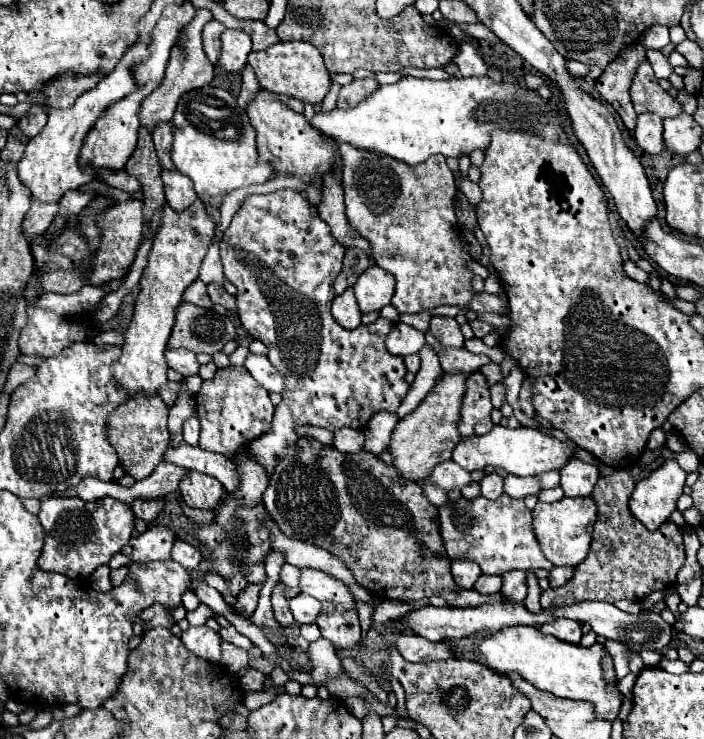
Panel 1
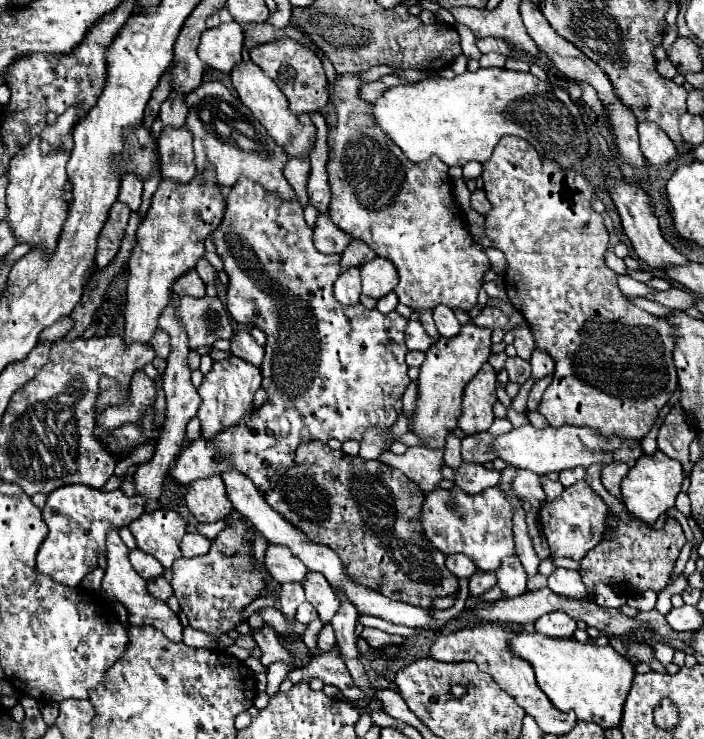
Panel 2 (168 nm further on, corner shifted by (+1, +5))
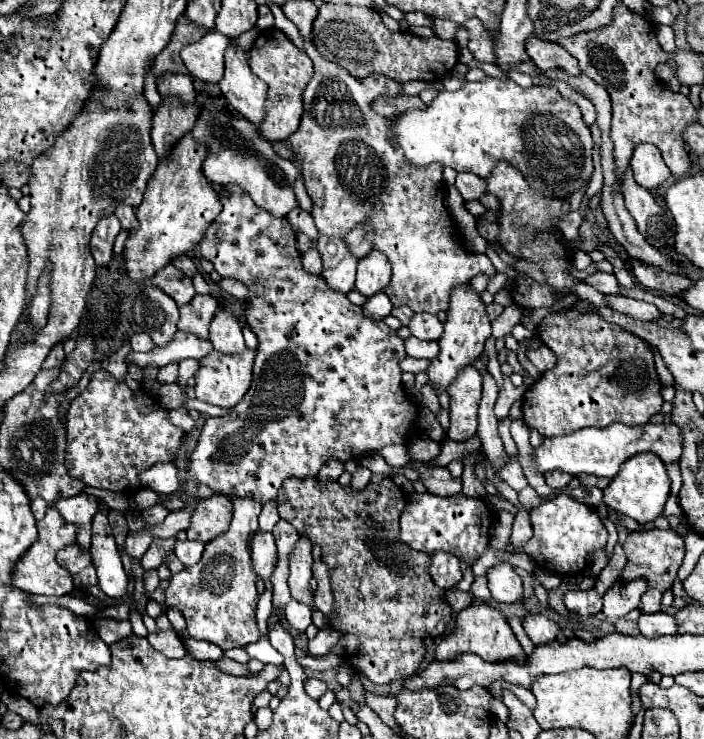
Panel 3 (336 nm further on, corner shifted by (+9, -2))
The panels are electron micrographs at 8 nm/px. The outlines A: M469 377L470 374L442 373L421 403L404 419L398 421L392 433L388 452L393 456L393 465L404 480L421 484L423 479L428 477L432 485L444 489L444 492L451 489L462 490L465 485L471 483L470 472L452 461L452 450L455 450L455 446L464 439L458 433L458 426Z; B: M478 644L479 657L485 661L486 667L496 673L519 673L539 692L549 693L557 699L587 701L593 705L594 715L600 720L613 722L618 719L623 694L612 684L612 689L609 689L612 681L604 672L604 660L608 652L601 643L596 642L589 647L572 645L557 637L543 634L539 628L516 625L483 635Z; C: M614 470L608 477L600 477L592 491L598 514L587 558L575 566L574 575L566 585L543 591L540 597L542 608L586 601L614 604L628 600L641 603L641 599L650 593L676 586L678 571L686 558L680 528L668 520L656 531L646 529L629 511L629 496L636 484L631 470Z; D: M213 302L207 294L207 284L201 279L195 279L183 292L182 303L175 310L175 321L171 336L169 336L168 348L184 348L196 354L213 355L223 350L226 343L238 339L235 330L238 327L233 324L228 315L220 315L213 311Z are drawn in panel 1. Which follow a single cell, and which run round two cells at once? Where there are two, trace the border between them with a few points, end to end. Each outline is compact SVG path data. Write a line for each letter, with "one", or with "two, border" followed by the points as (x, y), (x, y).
A: two, border (451, 460), (444, 460), (438, 464), (428, 476)
B: one
C: one
D: two, border (182, 302), (188, 301), (199, 306), (211, 308)

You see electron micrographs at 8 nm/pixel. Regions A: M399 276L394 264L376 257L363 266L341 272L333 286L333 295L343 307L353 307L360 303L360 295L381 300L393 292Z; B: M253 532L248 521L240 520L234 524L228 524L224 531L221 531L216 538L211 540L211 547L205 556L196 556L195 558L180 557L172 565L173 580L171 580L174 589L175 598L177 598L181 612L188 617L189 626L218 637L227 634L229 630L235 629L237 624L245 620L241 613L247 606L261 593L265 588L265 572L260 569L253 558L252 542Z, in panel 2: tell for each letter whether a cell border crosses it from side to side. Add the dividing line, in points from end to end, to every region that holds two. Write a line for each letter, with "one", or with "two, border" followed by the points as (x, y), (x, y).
A: two, border (359, 267), (360, 281), (361, 294)
B: one

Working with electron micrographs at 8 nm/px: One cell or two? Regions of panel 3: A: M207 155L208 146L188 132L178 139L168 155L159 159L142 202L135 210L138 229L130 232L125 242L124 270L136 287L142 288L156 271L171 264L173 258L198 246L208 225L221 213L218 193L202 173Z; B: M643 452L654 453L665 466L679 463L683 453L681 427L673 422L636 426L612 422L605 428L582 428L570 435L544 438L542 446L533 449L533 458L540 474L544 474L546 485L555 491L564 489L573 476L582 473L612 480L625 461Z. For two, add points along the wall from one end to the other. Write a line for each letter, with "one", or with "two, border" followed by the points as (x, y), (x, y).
A: one
B: two, border (544, 474), (548, 470), (557, 469), (567, 472), (572, 476)

